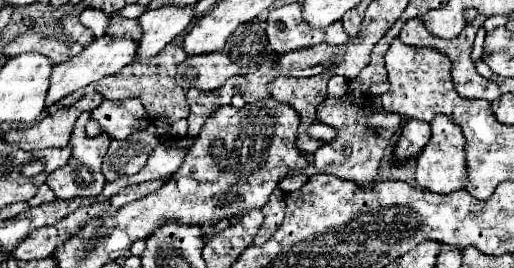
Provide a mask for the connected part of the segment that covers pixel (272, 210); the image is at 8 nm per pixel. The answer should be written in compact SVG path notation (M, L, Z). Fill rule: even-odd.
M277 188L271 194L269 202L261 210L265 214L263 226L265 226L265 240L267 240L269 238L269 224L281 224L283 222L283 214L285 214L285 192L281 188Z

